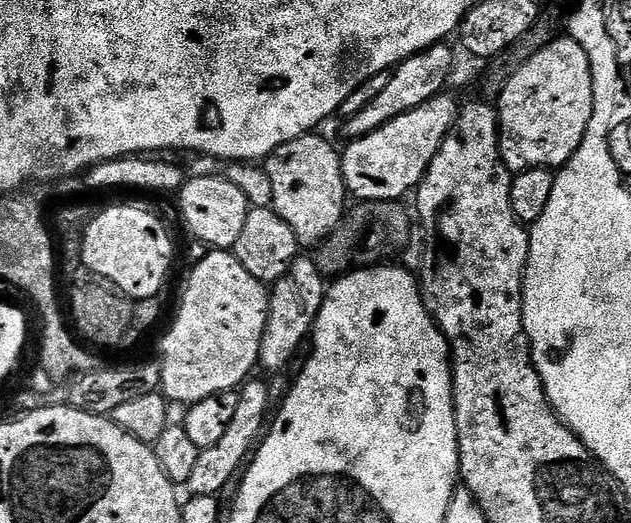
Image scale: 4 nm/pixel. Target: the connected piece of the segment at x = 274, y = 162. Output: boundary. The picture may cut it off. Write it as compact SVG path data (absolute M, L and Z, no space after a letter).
M307 134L284 142L275 152L266 157L264 169L272 182L272 207L296 234L299 245L317 246L327 240L336 230L348 211L346 179L342 173L342 158L339 149L334 149L319 134Z

